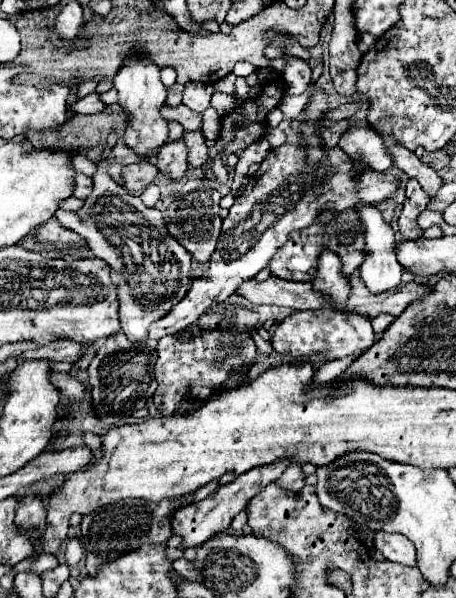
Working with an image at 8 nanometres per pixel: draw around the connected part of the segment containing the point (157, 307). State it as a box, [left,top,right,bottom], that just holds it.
[56,164,192,342]

